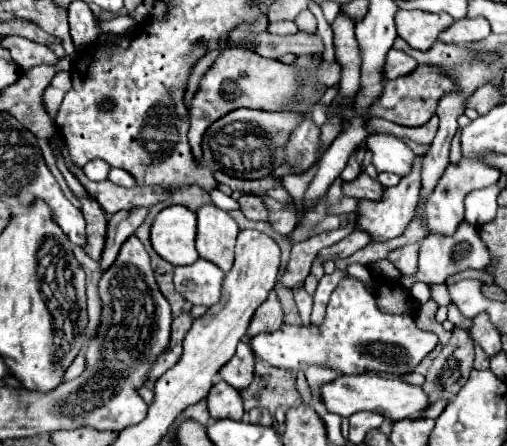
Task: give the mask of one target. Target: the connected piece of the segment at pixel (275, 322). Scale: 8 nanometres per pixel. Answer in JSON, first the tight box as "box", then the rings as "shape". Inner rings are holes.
{"box":[246,292,284,338],"shape":[[[272,292],[272,296],[268,296],[268,300],[264,304],[260,304],[260,308],[256,310],[256,316],[252,318],[252,324],[250,324],[246,336],[254,338],[262,332],[276,332],[282,324],[284,324],[282,308],[276,298],[276,292]]]}

